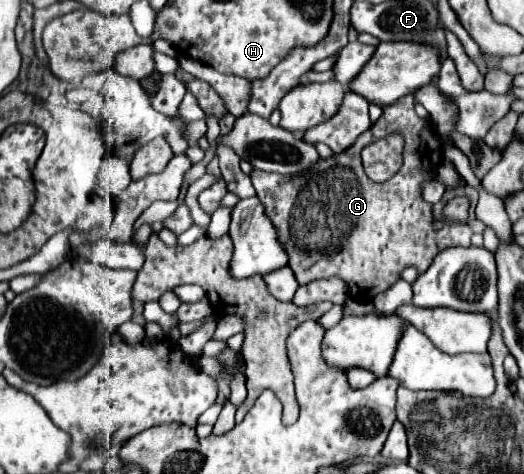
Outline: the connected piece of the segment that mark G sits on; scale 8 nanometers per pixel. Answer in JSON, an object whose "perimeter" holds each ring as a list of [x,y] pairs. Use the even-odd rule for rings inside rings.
{"perimeter":[[[413,93],[401,97],[393,107],[383,109],[379,121],[371,125],[371,129],[367,129],[353,147],[339,153],[337,159],[319,159],[319,163],[301,177],[277,179],[277,175],[261,169],[251,171],[257,197],[287,247],[289,263],[299,283],[339,275],[349,285],[353,299],[371,301],[377,293],[389,289],[401,277],[399,273],[405,267],[415,267],[421,273],[431,267],[433,257],[439,251],[471,245],[473,231],[469,225],[444,224],[443,228],[433,229],[431,203],[423,201],[421,183],[429,181],[437,167],[437,147],[441,163],[443,143],[431,123],[417,117],[413,107]],[[393,131],[399,131],[405,137],[407,151],[403,155],[403,165],[391,179],[375,183],[363,171],[361,149]],[[299,207],[301,221],[295,221]]]}

